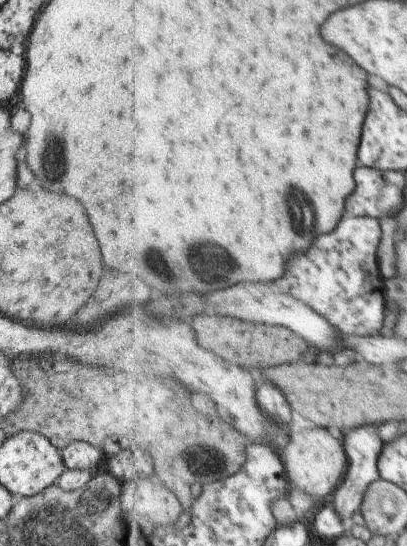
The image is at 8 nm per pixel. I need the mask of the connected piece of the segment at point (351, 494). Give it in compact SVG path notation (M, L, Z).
M368 424L359 425L351 430L346 430L344 440L342 441L345 446L346 455L349 456L349 471L335 491L332 504L336 507L338 515L348 525L352 524L354 511L361 510L369 485L382 478L378 467L378 457L380 457L380 451L382 451L383 441L380 440L377 428L378 426L374 427Z

